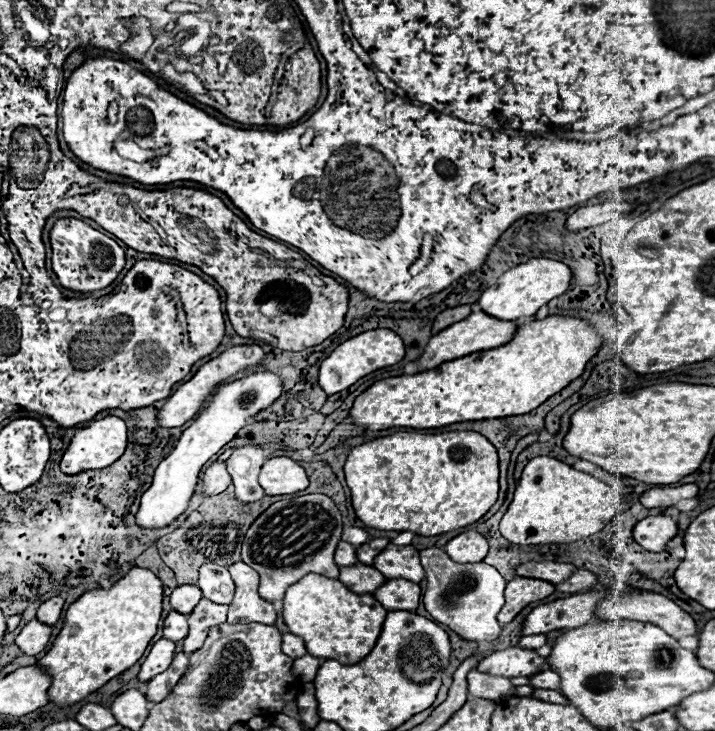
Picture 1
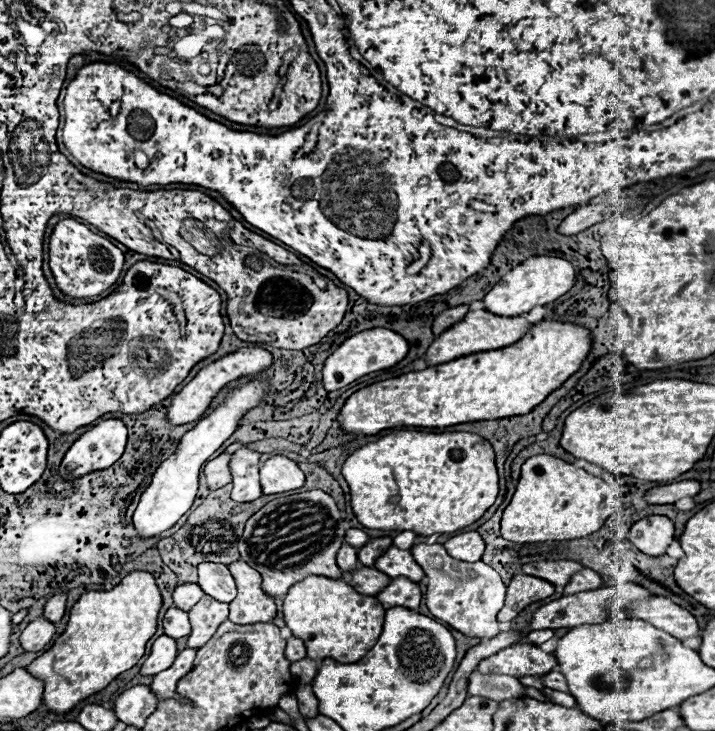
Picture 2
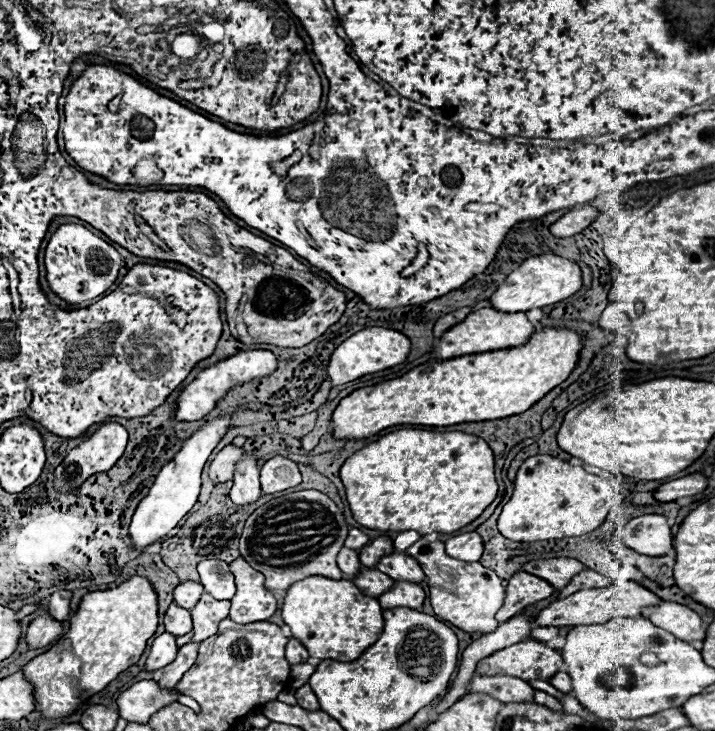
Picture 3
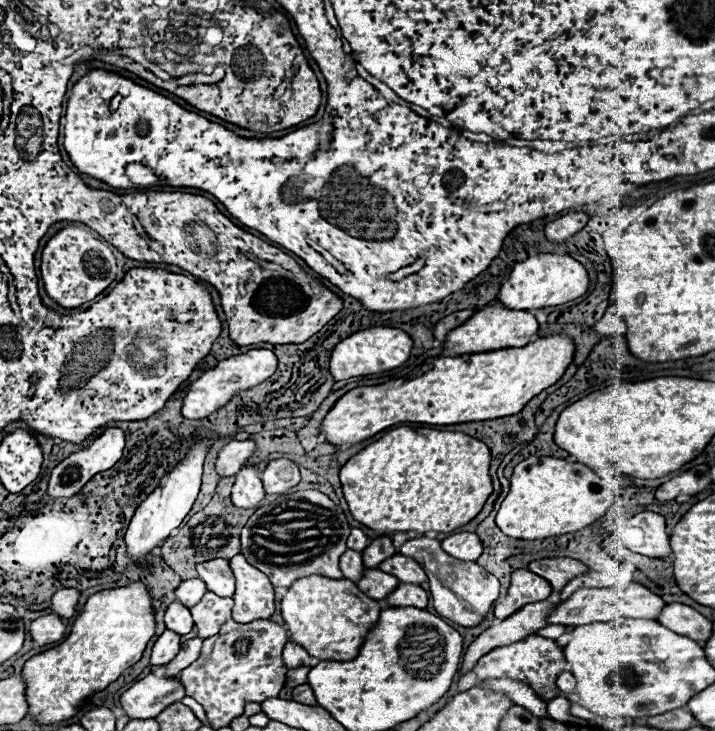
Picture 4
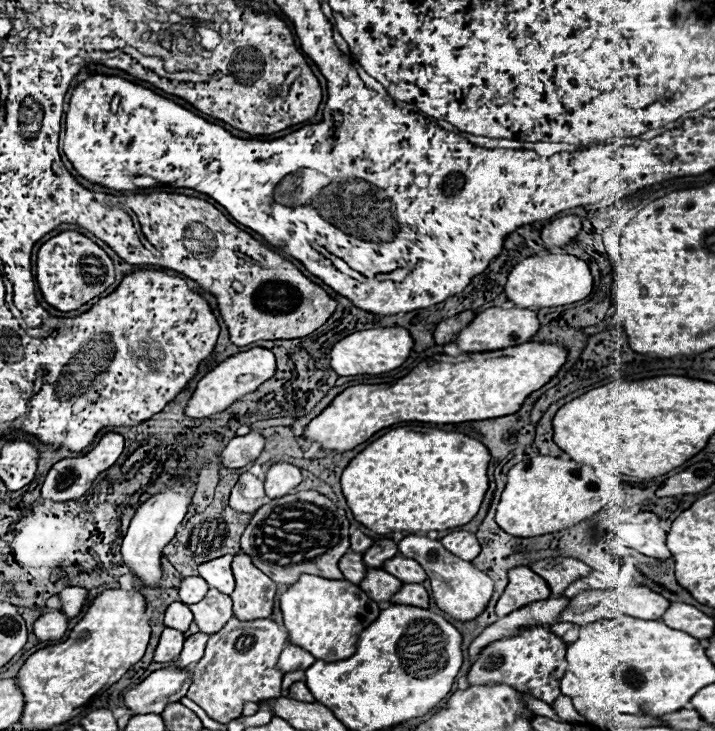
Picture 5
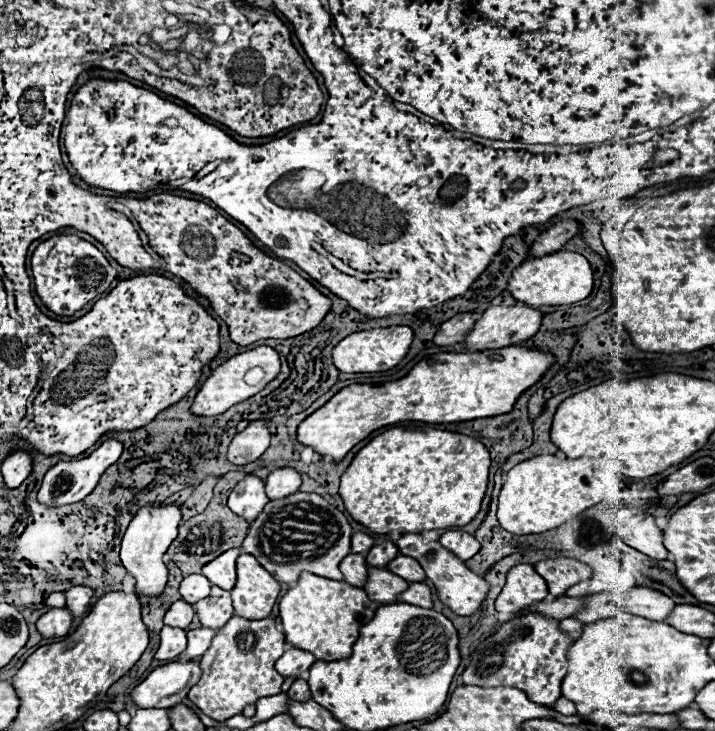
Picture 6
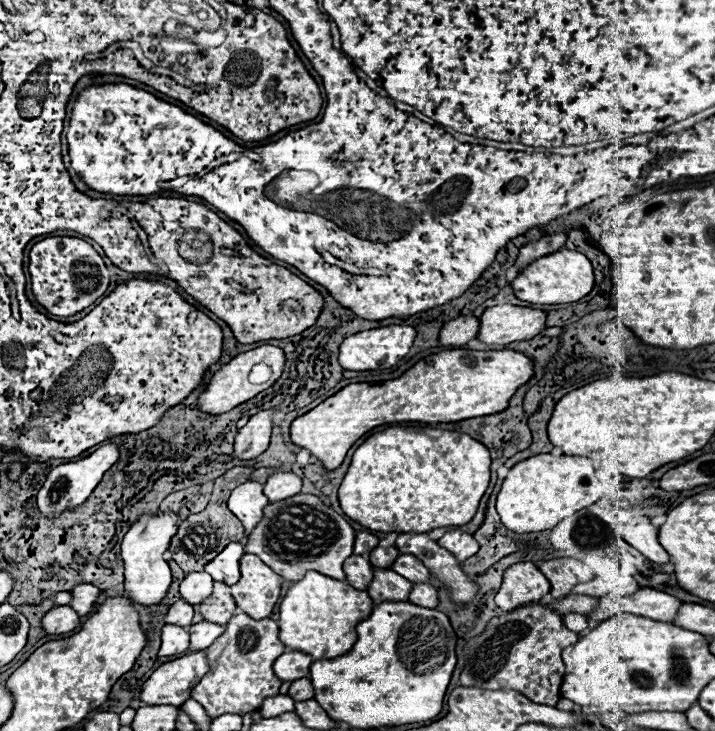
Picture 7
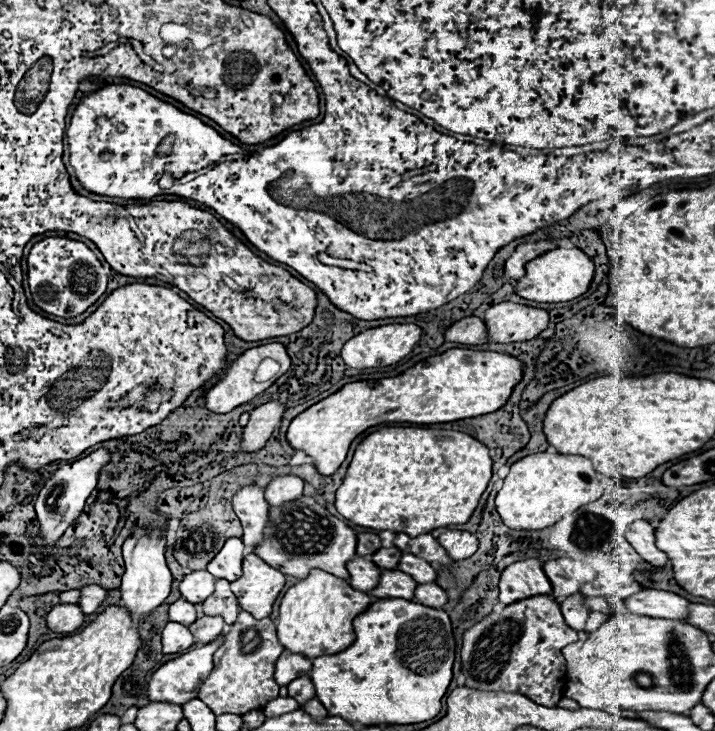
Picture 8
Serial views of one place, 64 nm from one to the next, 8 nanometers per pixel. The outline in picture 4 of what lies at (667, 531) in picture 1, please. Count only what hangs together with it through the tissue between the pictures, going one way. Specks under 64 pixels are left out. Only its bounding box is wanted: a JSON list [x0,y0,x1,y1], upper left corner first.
[620,512,672,558]

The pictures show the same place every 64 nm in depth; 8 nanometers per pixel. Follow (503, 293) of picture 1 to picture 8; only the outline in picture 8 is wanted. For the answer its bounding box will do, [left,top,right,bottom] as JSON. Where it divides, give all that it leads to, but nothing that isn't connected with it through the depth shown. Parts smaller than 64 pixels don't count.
[514,248,594,302]

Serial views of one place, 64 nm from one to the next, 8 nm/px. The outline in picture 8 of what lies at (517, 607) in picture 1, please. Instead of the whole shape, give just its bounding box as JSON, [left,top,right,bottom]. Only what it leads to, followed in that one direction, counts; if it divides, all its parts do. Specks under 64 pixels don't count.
[500,558,552,604]

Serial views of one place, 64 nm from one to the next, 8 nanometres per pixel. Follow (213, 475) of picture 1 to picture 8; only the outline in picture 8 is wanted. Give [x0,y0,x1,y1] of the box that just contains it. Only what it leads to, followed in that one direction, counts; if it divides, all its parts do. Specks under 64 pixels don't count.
[242,400,286,452]

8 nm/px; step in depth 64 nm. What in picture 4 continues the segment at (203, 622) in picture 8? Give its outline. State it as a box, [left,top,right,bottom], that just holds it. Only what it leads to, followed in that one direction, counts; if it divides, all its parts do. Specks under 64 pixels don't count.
[166,638,204,676]

